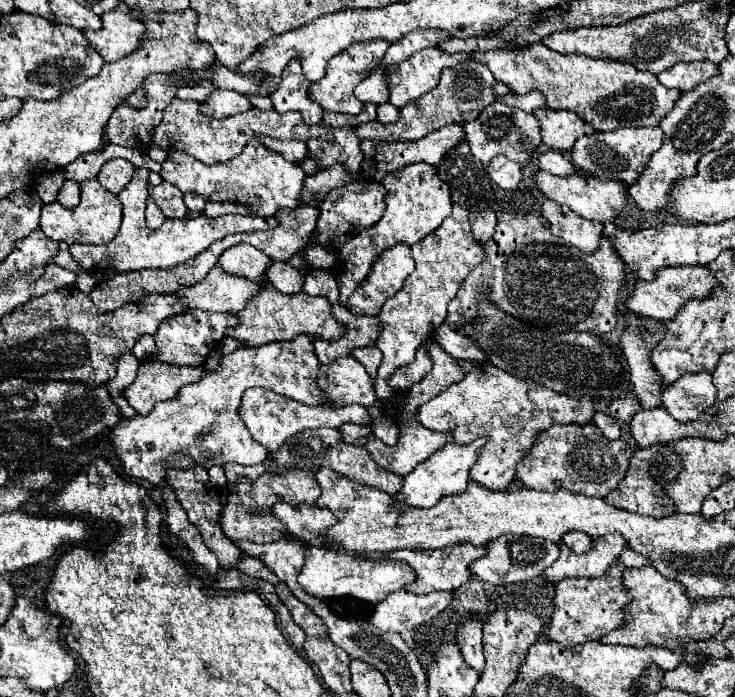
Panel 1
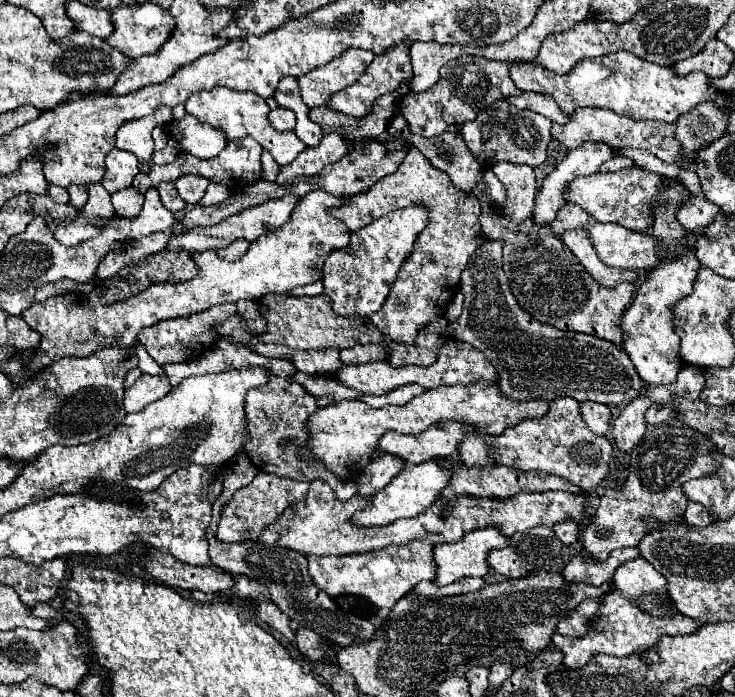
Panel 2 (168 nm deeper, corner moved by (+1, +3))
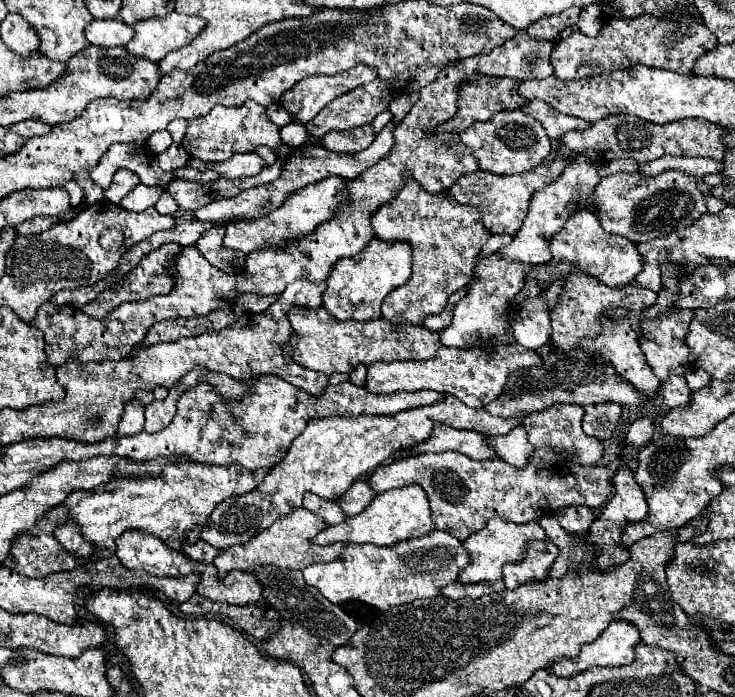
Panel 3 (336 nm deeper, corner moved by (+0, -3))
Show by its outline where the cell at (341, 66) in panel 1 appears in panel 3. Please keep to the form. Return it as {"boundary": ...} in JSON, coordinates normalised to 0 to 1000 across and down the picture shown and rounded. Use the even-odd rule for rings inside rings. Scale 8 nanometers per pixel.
{"boundary":[[[493,90],[484,93],[482,99],[457,105],[457,108],[414,110],[408,119],[403,119],[397,128],[392,128],[381,139],[381,148],[411,176],[419,176],[452,142],[457,142],[465,133],[473,133],[495,119],[503,119],[512,110],[514,110],[512,99],[506,99],[503,93],[493,93]]]}

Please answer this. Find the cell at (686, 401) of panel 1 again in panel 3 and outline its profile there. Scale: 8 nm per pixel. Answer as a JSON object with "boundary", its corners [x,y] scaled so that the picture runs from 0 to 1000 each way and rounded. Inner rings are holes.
{"boundary":[[[868,598],[857,613],[854,613],[854,621],[852,621],[852,633],[854,638],[860,641],[871,641],[876,636],[882,636],[890,624],[893,613],[890,613],[890,601],[887,598]]]}

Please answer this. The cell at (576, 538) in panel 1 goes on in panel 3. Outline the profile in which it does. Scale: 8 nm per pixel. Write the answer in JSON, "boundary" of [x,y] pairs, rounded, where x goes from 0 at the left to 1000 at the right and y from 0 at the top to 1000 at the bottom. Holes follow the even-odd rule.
{"boundary":[[[770,727],[756,733],[756,745],[773,768],[795,768],[803,759],[808,736],[803,727]]]}

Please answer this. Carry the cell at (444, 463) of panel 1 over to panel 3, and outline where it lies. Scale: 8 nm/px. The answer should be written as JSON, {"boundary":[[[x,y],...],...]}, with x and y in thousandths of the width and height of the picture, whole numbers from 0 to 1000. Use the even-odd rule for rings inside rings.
{"boundary":[[[550,696],[539,702],[528,702],[517,707],[493,736],[482,742],[471,742],[468,750],[454,753],[441,759],[433,770],[433,782],[449,782],[457,776],[465,779],[509,779],[509,782],[536,782],[541,776],[558,773],[558,770],[571,770],[577,765],[585,765],[590,759],[588,742],[585,742],[585,725],[582,713],[574,702],[574,696]]]}

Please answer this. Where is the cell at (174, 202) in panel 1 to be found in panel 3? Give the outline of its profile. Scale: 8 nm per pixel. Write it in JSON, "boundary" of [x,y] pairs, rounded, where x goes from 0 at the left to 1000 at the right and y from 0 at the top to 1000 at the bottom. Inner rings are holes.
{"boundary":[[[223,274],[223,277],[218,280],[215,291],[212,291],[212,300],[215,300],[218,306],[223,306],[223,308],[239,308],[242,291],[234,286],[234,280],[231,280],[229,274]]]}

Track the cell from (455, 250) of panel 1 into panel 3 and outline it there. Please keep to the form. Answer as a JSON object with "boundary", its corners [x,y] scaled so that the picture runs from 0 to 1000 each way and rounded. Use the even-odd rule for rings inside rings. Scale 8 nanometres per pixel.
{"boundary":[[[555,248],[547,254],[550,268],[541,274],[541,283],[517,294],[517,300],[512,300],[503,314],[506,329],[517,343],[552,346],[563,360],[558,403],[528,420],[520,435],[520,455],[528,458],[536,472],[552,463],[574,466],[580,455],[599,449],[607,440],[615,420],[637,412],[642,403],[645,369],[667,340],[650,300],[626,294],[607,274],[582,277]]]}

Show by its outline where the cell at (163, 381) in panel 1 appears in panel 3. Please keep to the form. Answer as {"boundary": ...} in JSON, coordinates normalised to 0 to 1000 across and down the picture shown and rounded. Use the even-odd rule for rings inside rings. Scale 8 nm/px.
{"boundary":[[[177,572],[169,595],[163,601],[163,621],[161,624],[185,624],[196,615],[196,593],[199,593],[199,581],[190,578],[188,572]]]}

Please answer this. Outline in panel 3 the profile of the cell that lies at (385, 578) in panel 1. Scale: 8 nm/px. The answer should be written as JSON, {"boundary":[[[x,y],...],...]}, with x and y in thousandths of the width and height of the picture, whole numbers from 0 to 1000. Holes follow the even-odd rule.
{"boundary":[[[588,762],[577,770],[544,776],[544,782],[514,785],[514,782],[471,782],[465,796],[452,808],[419,811],[414,834],[459,868],[473,862],[490,862],[528,877],[563,859],[582,859],[599,854],[599,845],[620,834],[620,822],[631,816],[637,796],[626,788],[626,776],[610,765]]]}

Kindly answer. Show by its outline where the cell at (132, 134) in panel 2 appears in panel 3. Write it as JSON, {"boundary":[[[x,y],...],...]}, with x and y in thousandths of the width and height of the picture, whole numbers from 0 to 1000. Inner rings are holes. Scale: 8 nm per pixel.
{"boundary":[[[193,202],[193,205],[155,205],[139,222],[136,234],[125,245],[125,257],[139,271],[147,271],[152,251],[166,240],[188,248],[188,254],[196,265],[229,265],[234,257],[259,257],[259,260],[272,260],[272,263],[283,263],[283,260],[294,257],[291,248],[267,248],[267,242],[256,240],[256,237],[234,247],[222,245],[215,240],[215,228],[204,217],[199,202]]]}

